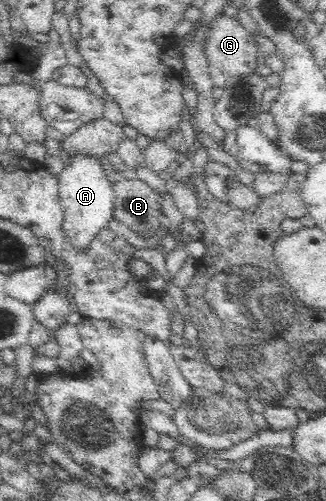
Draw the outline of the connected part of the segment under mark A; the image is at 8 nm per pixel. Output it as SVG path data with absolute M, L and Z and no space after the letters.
M78 154L71 157L71 163L65 165L62 175L58 176L59 205L63 212L60 231L64 234L65 243L75 251L88 251L92 241L108 227L113 219L115 194L113 185L105 179L102 166L96 156Z

